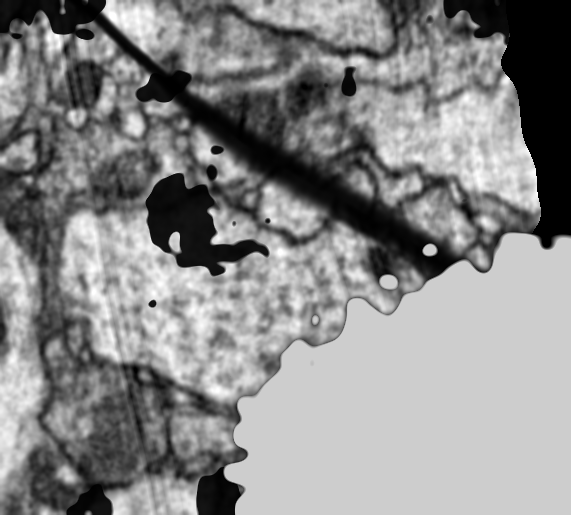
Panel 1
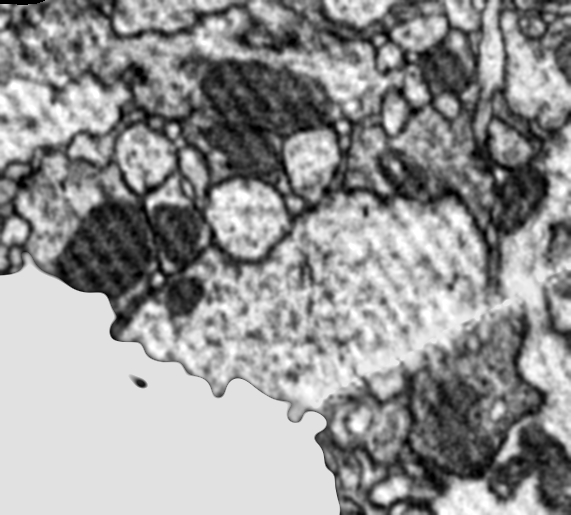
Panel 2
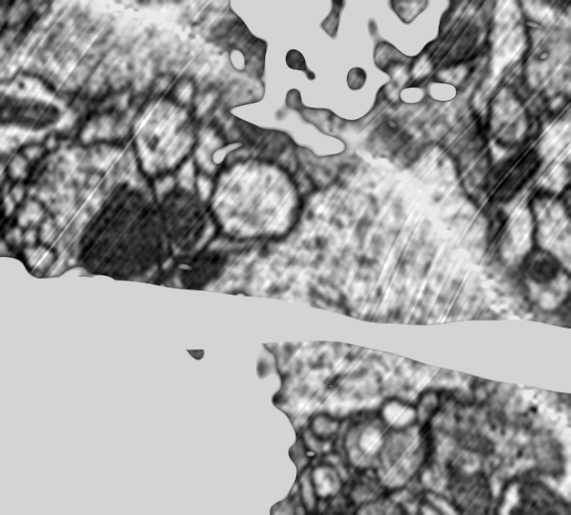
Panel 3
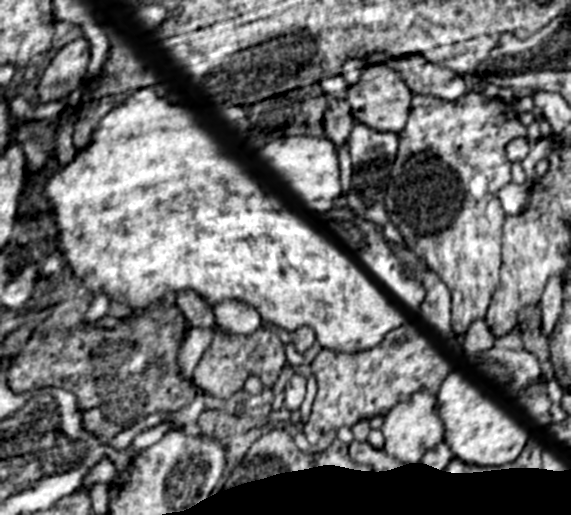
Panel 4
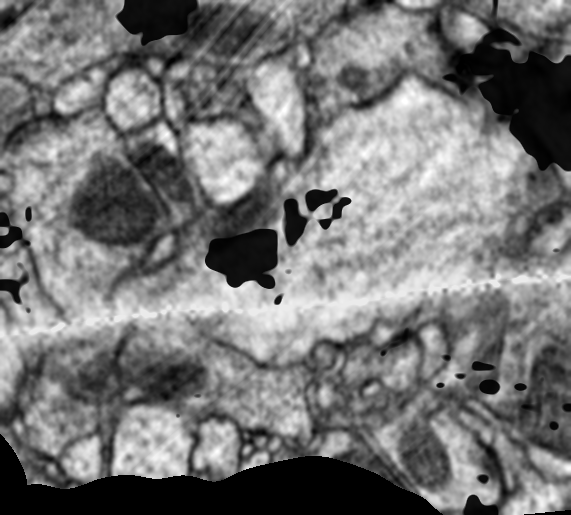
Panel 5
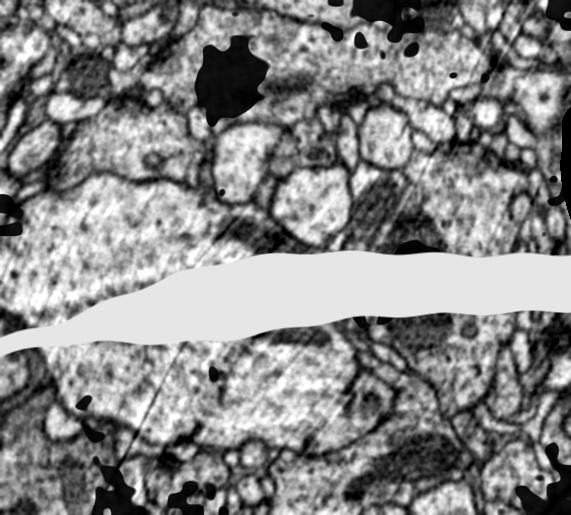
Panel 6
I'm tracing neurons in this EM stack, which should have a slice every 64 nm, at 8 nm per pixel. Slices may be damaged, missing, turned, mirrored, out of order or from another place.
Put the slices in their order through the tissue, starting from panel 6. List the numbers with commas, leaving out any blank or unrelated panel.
6, 5, 4, 3, 2, 1

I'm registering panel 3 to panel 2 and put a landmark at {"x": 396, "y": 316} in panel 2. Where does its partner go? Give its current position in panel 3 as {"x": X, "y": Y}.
{"x": 425, "y": 295}

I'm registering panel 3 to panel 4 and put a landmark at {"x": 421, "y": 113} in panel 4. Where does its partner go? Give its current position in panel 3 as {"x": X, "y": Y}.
{"x": 122, "y": 156}

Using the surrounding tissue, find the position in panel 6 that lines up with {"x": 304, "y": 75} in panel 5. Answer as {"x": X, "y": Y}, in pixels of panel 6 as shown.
{"x": 201, "y": 143}

